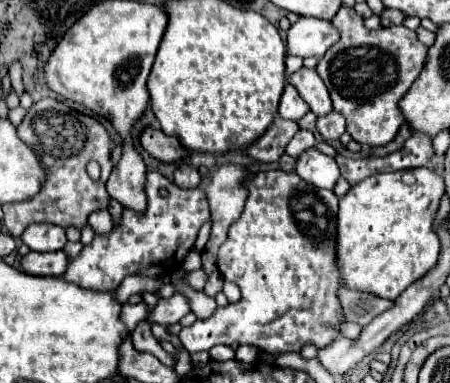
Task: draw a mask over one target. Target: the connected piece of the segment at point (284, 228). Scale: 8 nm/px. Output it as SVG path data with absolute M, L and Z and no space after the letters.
M269 170L269 172L255 174L247 182L247 190L249 190L249 198L245 202L245 208L243 208L239 220L229 226L227 240L219 248L221 258L217 258L219 272L223 274L225 280L235 282L241 288L241 298L235 304L227 304L225 308L217 308L213 316L205 318L205 320L197 320L189 328L183 328L181 334L179 334L179 340L187 348L189 354L195 354L195 352L201 352L201 350L209 350L209 348L213 348L217 344L229 344L229 346L233 346L233 344L251 344L251 346L257 346L259 350L269 352L269 354L299 352L309 342L313 342L319 348L323 348L329 342L333 342L335 338L339 338L339 332L335 328L343 322L343 310L341 310L339 300L337 300L337 290L341 286L339 286L339 276L337 276L337 270L335 270L335 234L337 234L337 202L339 200L337 200L337 196L331 190L323 190L323 188L311 186L309 182L305 182L303 178L299 178L295 172L283 172L283 170Z

